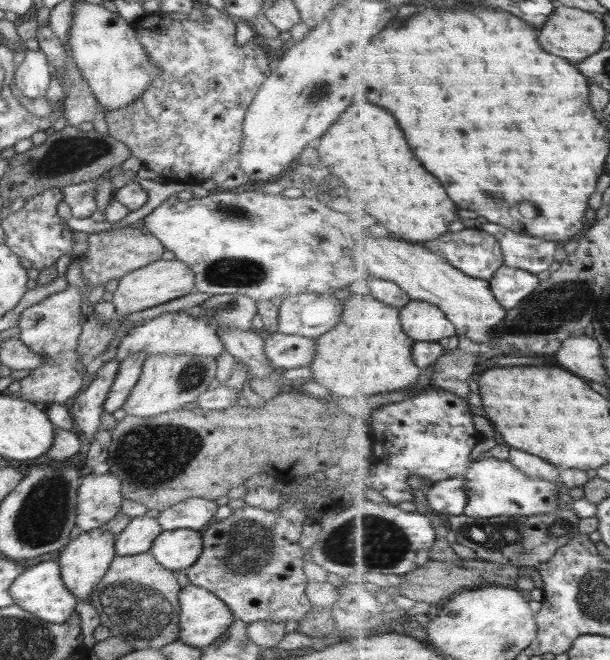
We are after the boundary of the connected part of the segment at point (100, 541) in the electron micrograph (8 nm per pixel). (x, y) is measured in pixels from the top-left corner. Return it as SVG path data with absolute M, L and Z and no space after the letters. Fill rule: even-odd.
M103 528L90 531L80 531L73 540L68 540L67 544L60 551L55 559L60 568L60 577L65 588L76 596L76 602L89 601L89 596L93 587L101 580L105 574L114 553L114 542L116 536Z

